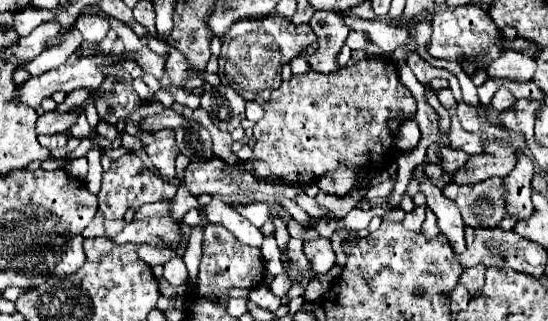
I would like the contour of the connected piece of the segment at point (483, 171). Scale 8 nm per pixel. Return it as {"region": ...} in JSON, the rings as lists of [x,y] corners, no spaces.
{"region":[[[484,139],[484,153],[472,155],[464,169],[454,173],[454,181],[460,185],[474,185],[488,177],[506,177],[516,165],[516,151],[500,139]]]}

